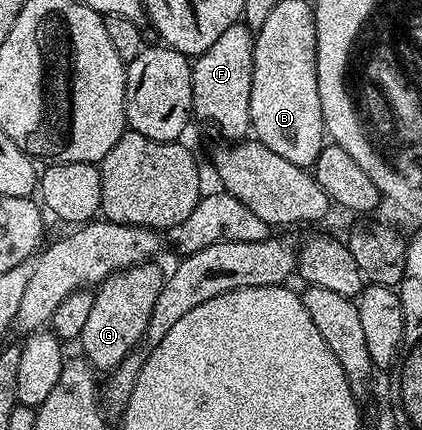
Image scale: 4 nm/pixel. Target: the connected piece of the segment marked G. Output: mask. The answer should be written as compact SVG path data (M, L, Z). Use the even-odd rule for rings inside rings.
M149 261L115 271L95 288L90 317L82 329L78 346L84 350L81 351L83 358L97 372L111 372L129 353L141 346L144 330L148 328L152 316L154 301L158 301L158 293L166 278L165 272L160 272L158 264L159 262Z

